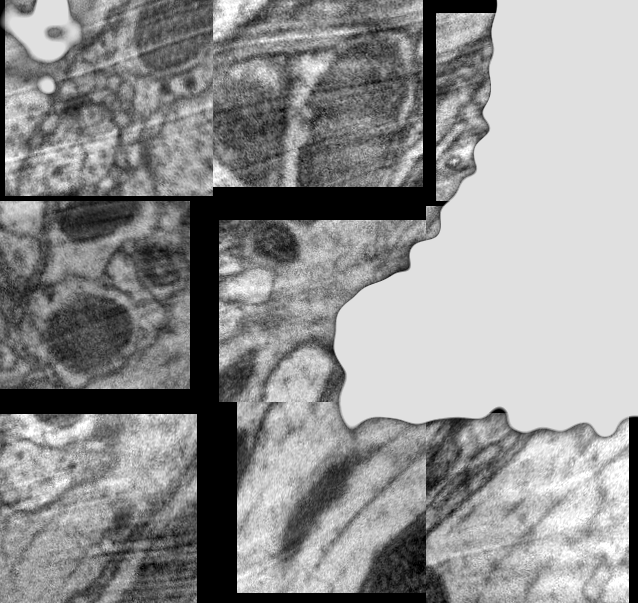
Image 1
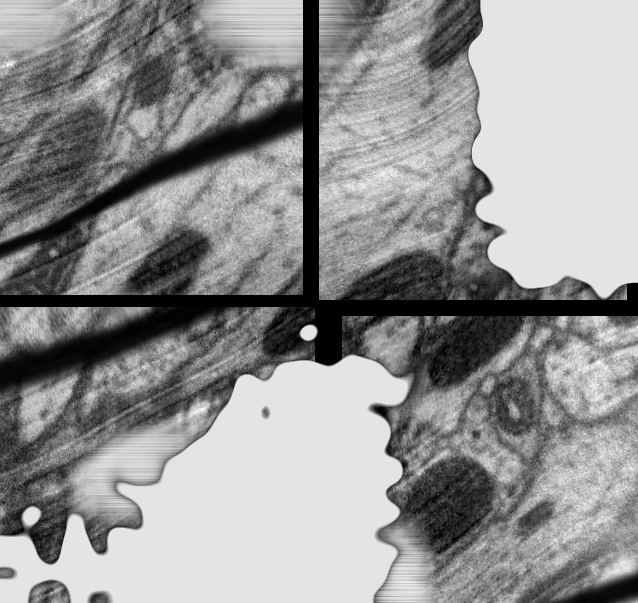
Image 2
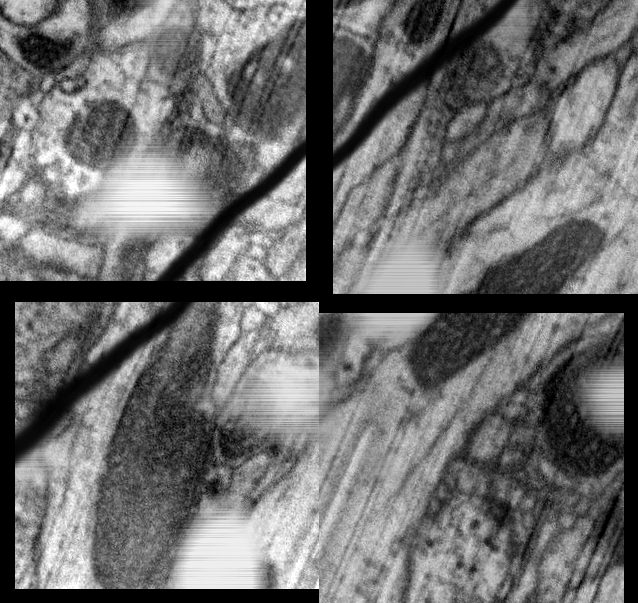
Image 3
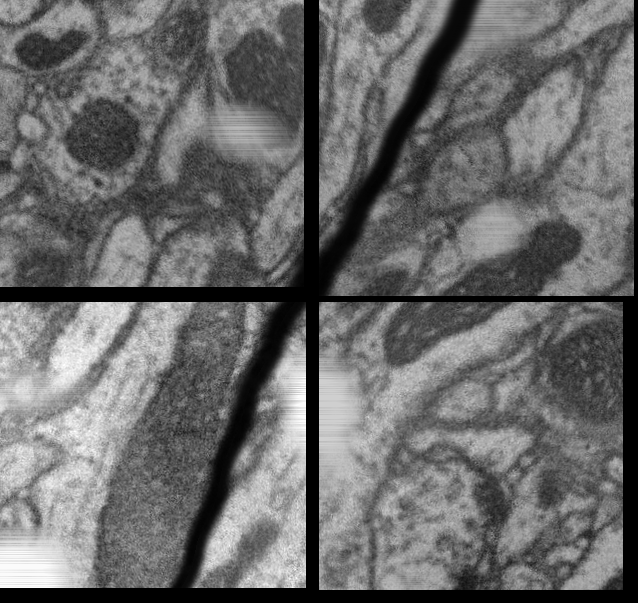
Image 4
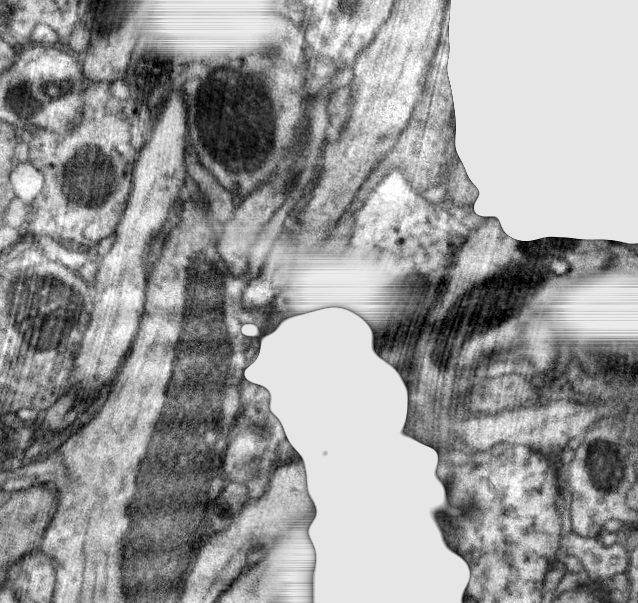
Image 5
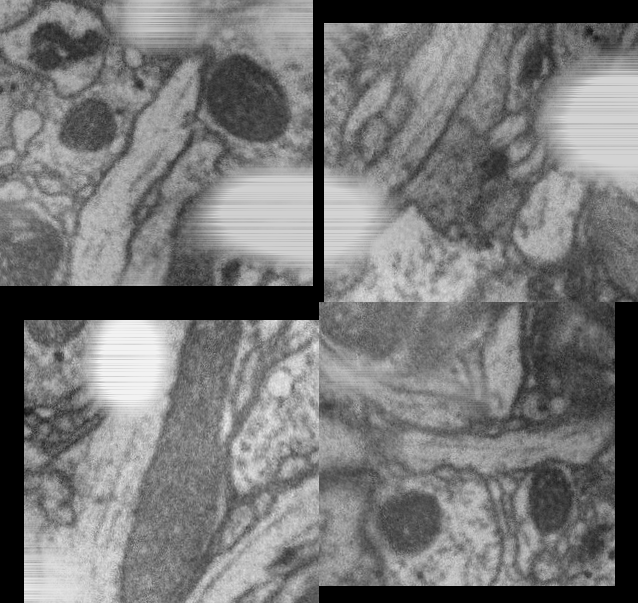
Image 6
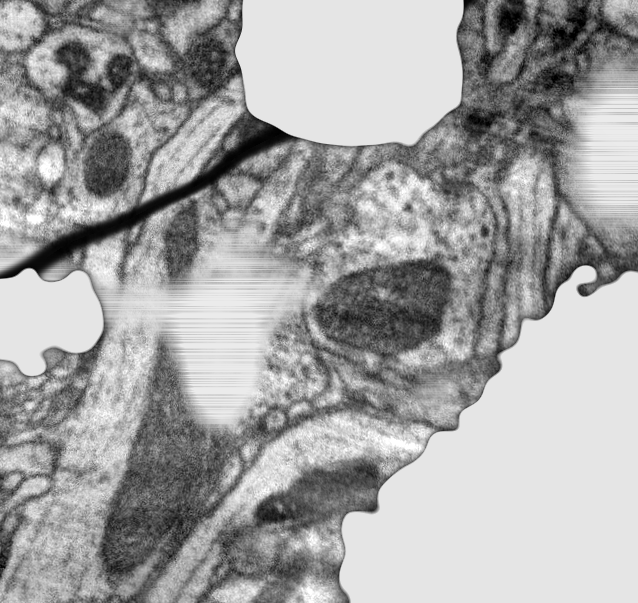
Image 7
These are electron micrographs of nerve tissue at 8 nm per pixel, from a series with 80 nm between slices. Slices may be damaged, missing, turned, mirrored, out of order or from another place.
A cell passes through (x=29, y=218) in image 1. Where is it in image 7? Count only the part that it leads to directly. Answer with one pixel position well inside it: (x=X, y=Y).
(x=12, y=25)

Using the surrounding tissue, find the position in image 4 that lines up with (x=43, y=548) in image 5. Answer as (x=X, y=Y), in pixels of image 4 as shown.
(x=19, y=507)

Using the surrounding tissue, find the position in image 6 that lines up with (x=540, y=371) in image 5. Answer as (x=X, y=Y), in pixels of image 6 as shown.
(x=501, y=401)

